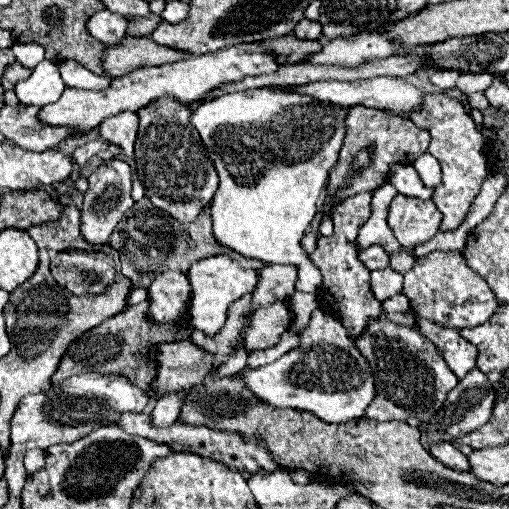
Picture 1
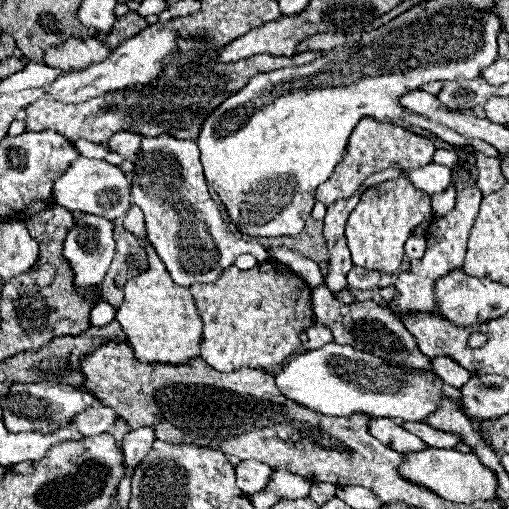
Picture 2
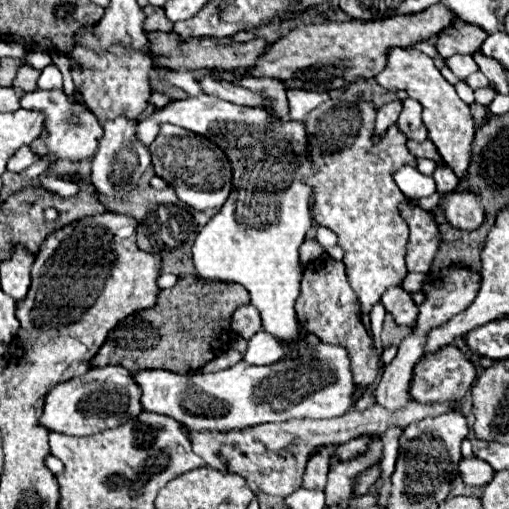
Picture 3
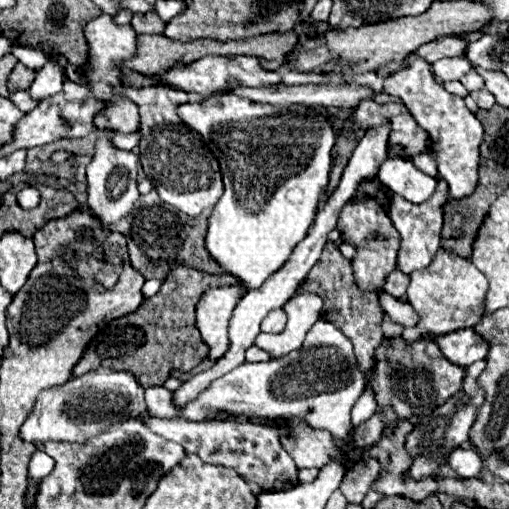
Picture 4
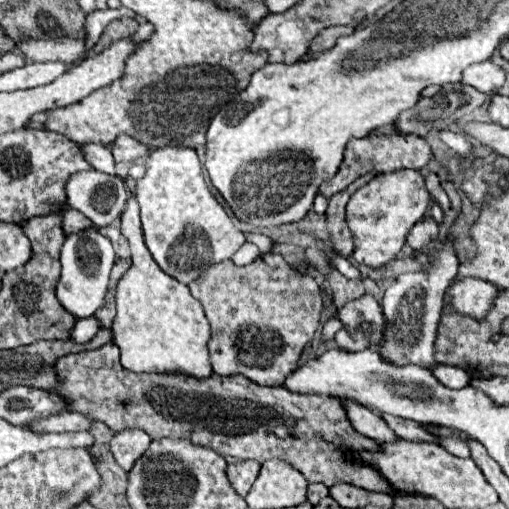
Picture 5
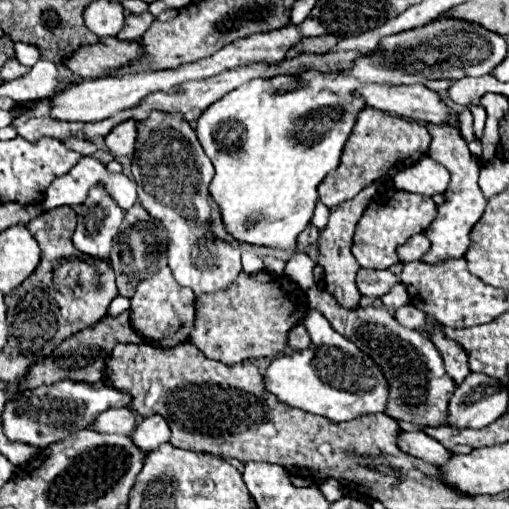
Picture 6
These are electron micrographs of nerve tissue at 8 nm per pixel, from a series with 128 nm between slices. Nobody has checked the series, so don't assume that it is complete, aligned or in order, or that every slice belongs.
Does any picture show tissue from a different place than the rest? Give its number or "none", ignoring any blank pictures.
none

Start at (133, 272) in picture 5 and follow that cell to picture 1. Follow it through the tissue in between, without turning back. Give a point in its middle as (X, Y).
(169, 297)

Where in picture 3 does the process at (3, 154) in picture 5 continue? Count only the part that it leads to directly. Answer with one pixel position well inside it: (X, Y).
(23, 159)

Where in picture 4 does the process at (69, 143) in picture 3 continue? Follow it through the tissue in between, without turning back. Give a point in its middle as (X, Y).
(22, 99)

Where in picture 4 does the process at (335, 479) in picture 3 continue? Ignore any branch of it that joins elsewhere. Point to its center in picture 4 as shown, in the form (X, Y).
(335, 508)

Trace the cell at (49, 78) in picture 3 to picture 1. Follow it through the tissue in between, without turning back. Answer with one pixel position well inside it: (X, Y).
(45, 86)

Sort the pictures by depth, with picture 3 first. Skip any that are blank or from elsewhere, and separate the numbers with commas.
3, 4, 1, 6, 2, 5

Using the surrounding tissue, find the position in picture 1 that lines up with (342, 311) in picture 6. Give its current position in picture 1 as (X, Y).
(342, 311)

